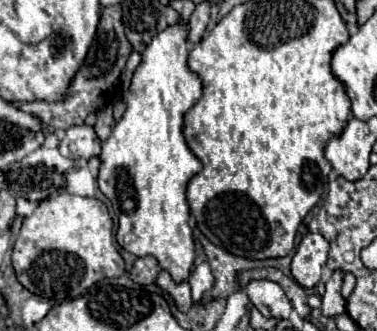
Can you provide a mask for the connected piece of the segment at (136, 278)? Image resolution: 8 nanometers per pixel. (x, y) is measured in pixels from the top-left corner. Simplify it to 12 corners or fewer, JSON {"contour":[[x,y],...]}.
{"contour":[[152,255],[138,257],[130,279],[152,285],[160,265]]}

